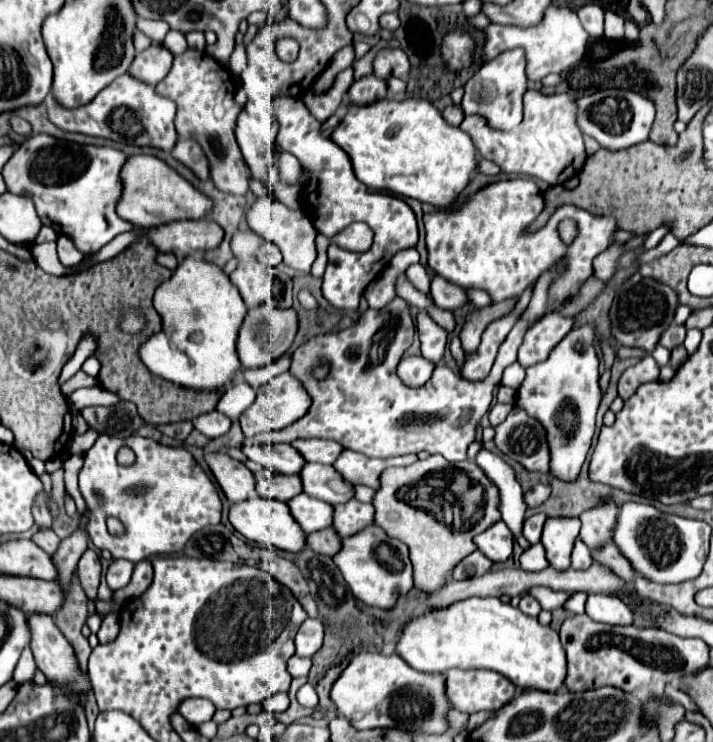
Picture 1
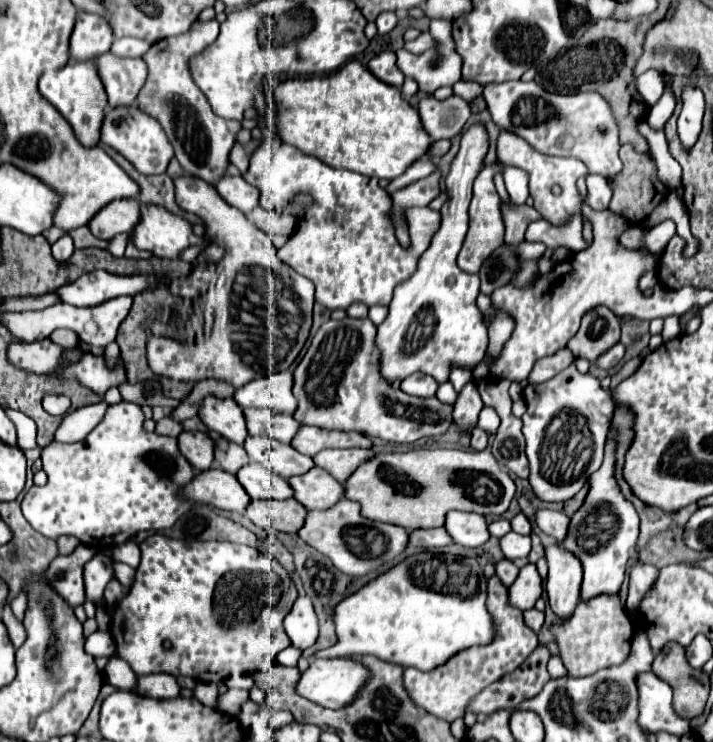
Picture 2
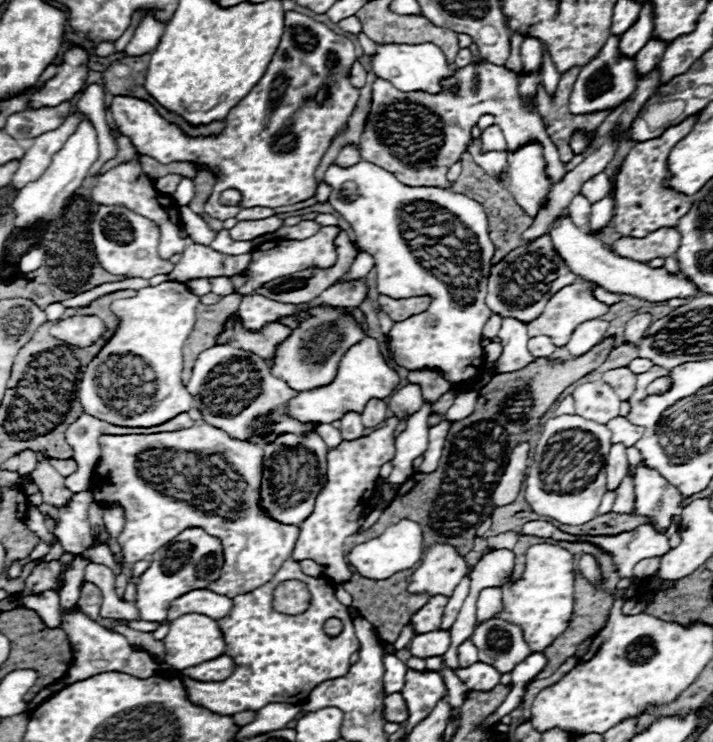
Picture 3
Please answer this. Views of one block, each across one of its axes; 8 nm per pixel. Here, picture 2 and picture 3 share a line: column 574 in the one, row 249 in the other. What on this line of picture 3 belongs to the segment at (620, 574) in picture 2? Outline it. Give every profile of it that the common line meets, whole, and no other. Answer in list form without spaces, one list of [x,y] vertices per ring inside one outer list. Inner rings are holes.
[[[546,232],[542,238],[520,244],[518,248],[508,252],[498,264],[490,266],[486,304],[490,306],[492,314],[498,314],[502,318],[516,318],[524,324],[530,324],[534,318],[542,314],[546,302],[558,290],[576,282],[576,278],[578,276],[570,272],[566,262],[554,250],[552,238]]]

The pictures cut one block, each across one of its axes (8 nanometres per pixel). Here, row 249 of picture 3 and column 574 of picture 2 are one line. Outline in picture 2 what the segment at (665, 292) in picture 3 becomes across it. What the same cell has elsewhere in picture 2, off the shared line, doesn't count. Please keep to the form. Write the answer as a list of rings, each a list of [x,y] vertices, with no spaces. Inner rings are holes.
[[[546,546],[548,560],[548,578],[546,592],[550,608],[556,616],[568,618],[576,604],[580,602],[580,582],[582,582],[582,564],[574,554],[562,546]]]

